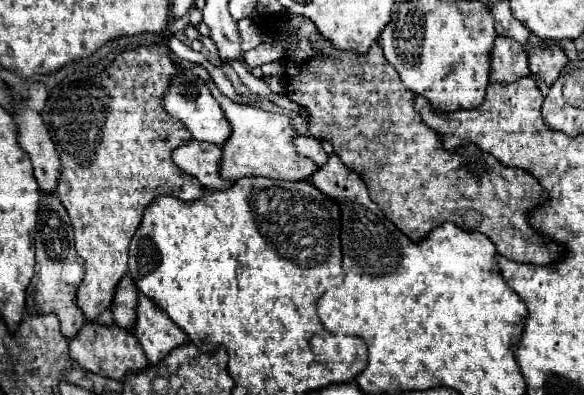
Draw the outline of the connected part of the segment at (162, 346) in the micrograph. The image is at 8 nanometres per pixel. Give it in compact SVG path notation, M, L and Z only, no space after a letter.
M143 294L139 296L137 326L133 334L143 346L151 366L161 364L163 356L189 342L187 334L171 318L167 318L165 312L155 308L155 304L151 304L151 300L147 300Z

